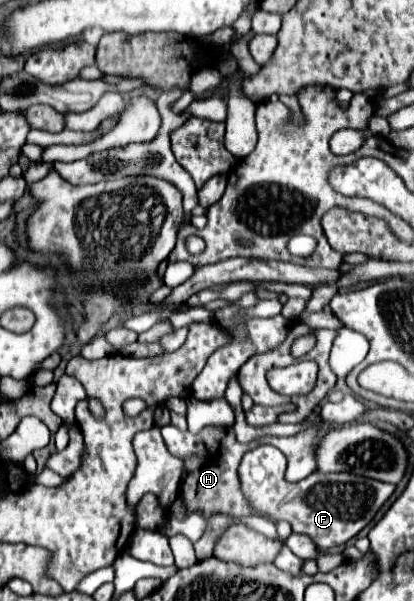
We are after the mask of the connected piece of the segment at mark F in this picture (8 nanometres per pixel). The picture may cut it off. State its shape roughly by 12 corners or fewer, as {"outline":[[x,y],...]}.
{"outline":[[279,449],[239,465],[255,509],[319,549],[345,545],[395,485],[315,471],[289,483]]}

